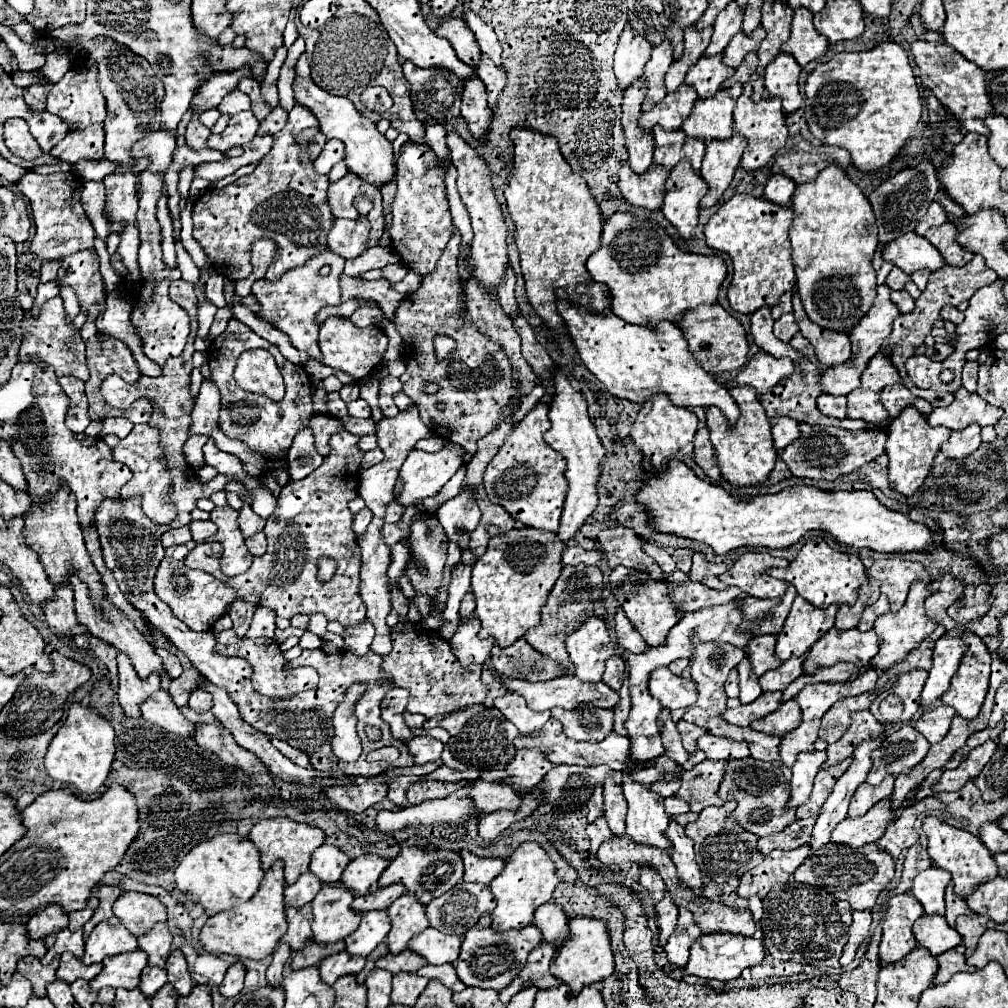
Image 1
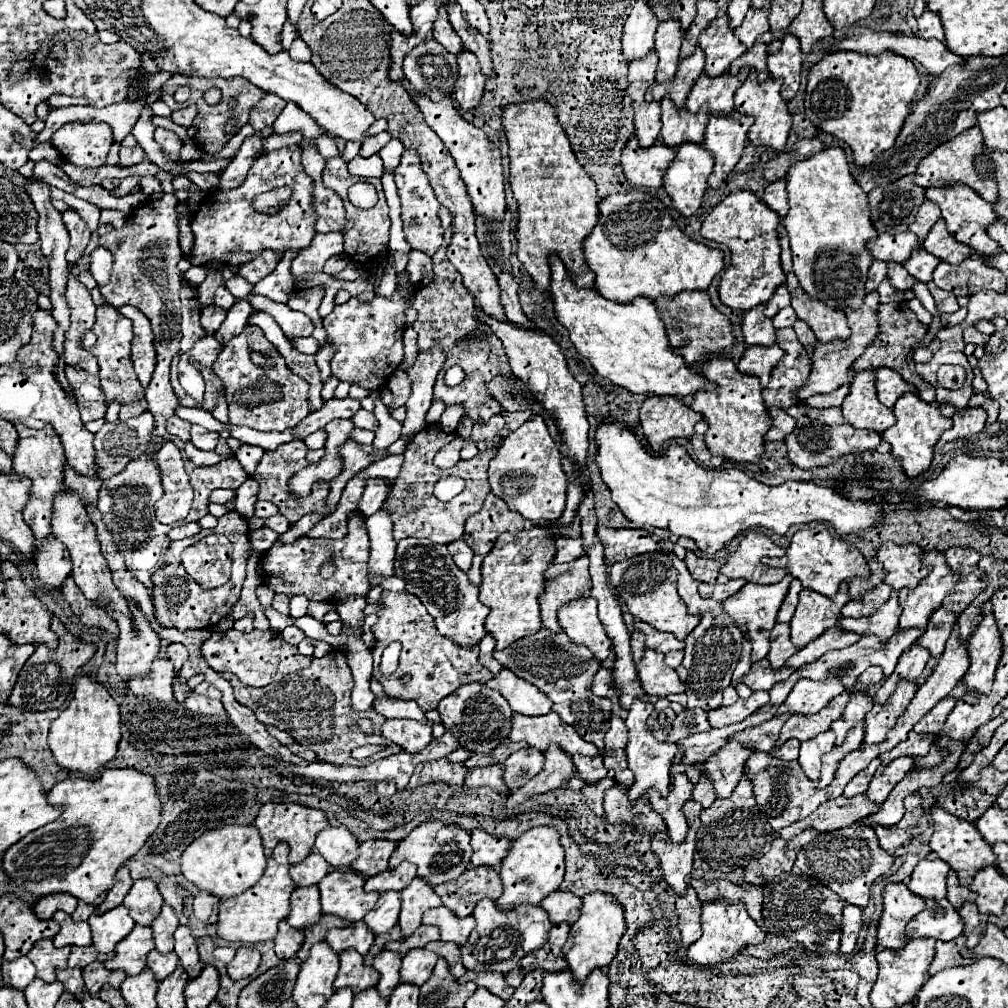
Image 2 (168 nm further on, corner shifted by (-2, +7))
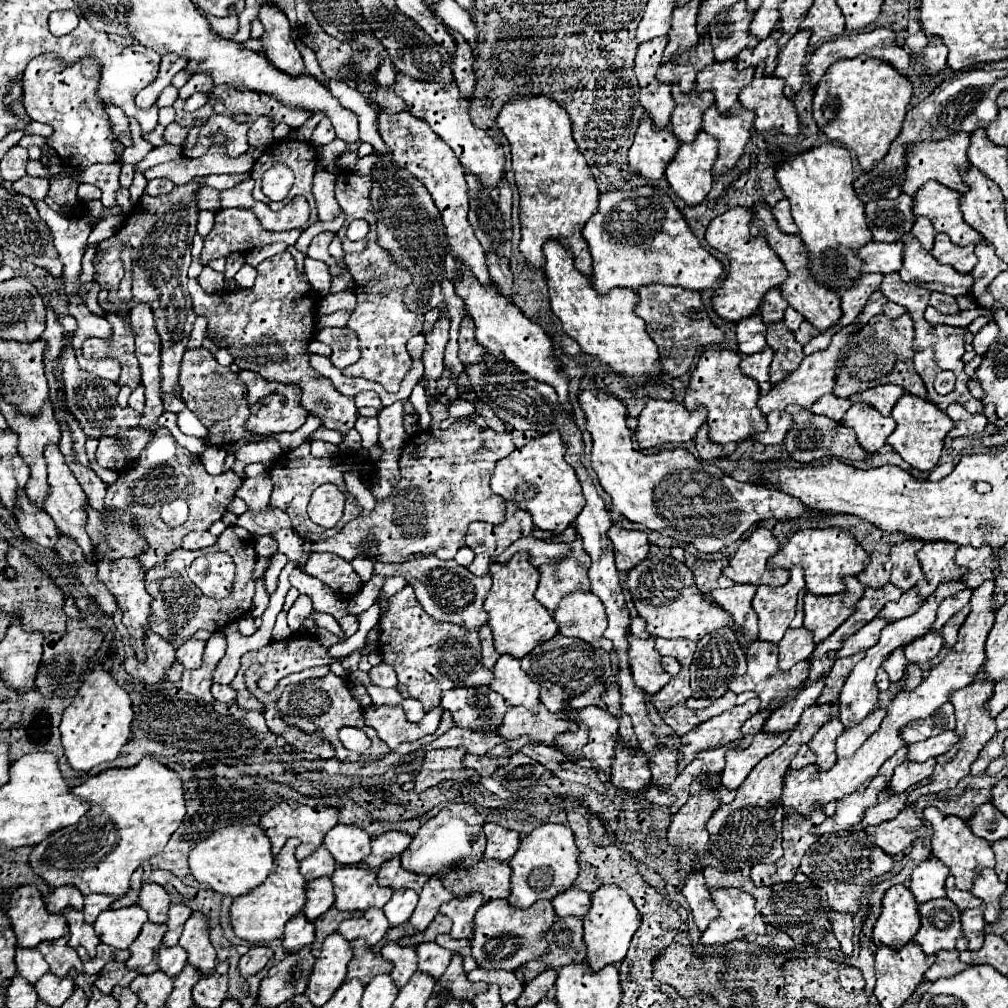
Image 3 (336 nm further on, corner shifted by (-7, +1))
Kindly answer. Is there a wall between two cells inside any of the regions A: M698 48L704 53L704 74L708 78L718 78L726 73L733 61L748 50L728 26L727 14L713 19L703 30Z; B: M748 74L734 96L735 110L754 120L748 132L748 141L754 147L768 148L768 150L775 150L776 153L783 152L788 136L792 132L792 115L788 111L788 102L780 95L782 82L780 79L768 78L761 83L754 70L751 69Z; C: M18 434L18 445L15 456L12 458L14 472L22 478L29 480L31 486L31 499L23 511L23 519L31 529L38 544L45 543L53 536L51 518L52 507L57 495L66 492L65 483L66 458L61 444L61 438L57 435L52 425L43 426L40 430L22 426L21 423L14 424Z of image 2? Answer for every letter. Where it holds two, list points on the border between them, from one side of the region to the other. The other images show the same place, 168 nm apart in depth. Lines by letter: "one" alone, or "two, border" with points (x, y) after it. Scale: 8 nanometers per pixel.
A: one
B: one
C: one

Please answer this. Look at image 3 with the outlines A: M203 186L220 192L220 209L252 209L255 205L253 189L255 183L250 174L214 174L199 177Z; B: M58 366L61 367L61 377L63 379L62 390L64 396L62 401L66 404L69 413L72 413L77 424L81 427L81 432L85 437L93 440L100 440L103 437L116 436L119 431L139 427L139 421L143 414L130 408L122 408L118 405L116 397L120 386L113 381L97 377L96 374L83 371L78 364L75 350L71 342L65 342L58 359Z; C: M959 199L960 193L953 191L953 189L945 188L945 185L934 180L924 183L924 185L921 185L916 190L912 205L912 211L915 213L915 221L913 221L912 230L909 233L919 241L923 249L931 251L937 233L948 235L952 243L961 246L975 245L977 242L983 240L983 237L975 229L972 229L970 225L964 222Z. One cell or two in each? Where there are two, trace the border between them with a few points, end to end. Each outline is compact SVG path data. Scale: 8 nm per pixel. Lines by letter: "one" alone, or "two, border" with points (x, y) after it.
A: two, border (249, 178), (247, 177), (233, 187), (226, 188), (220, 192)
B: one
C: two, border (915, 216), (925, 216), (937, 232)

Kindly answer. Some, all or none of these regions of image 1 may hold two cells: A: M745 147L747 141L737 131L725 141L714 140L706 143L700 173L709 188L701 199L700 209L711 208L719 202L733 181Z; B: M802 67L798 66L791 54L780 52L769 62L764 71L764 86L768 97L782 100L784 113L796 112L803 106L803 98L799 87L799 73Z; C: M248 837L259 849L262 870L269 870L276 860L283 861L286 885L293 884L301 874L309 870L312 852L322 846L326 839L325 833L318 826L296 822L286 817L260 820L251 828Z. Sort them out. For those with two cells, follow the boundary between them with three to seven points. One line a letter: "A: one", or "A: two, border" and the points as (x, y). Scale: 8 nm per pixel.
A: one
B: one
C: one

